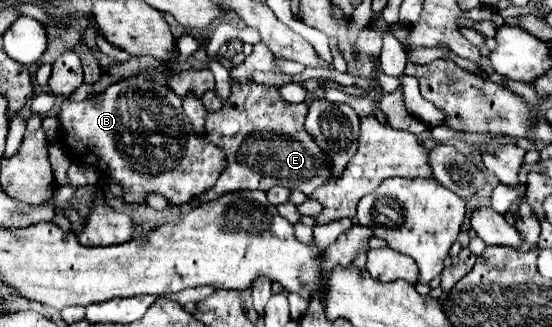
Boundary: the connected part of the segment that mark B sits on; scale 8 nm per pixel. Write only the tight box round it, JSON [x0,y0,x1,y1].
[58,76,224,206]

